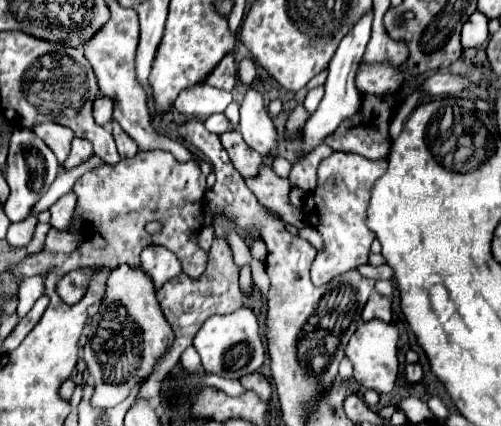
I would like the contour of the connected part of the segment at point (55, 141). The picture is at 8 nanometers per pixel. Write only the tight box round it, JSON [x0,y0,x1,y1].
[34,122,74,170]

